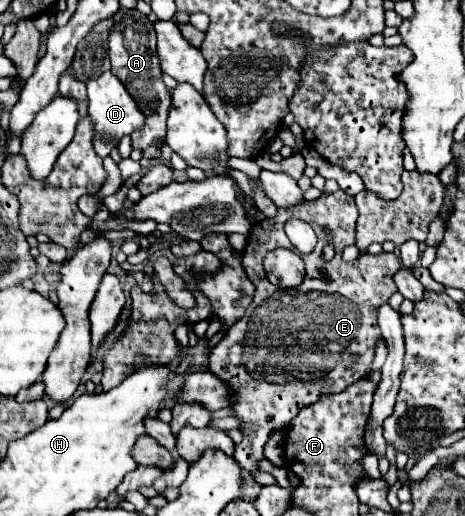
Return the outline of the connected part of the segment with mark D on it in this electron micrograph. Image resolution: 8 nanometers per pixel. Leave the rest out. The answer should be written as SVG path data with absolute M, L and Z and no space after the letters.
M110 71L102 73L98 79L88 81L86 87L88 87L88 115L92 119L94 129L92 145L100 157L108 157L110 151L118 147L124 135L130 135L140 125L144 125L144 115L138 111L138 105L132 101L132 97L128 97L128 91L124 91L120 79L116 79L116 75L112 75Z

